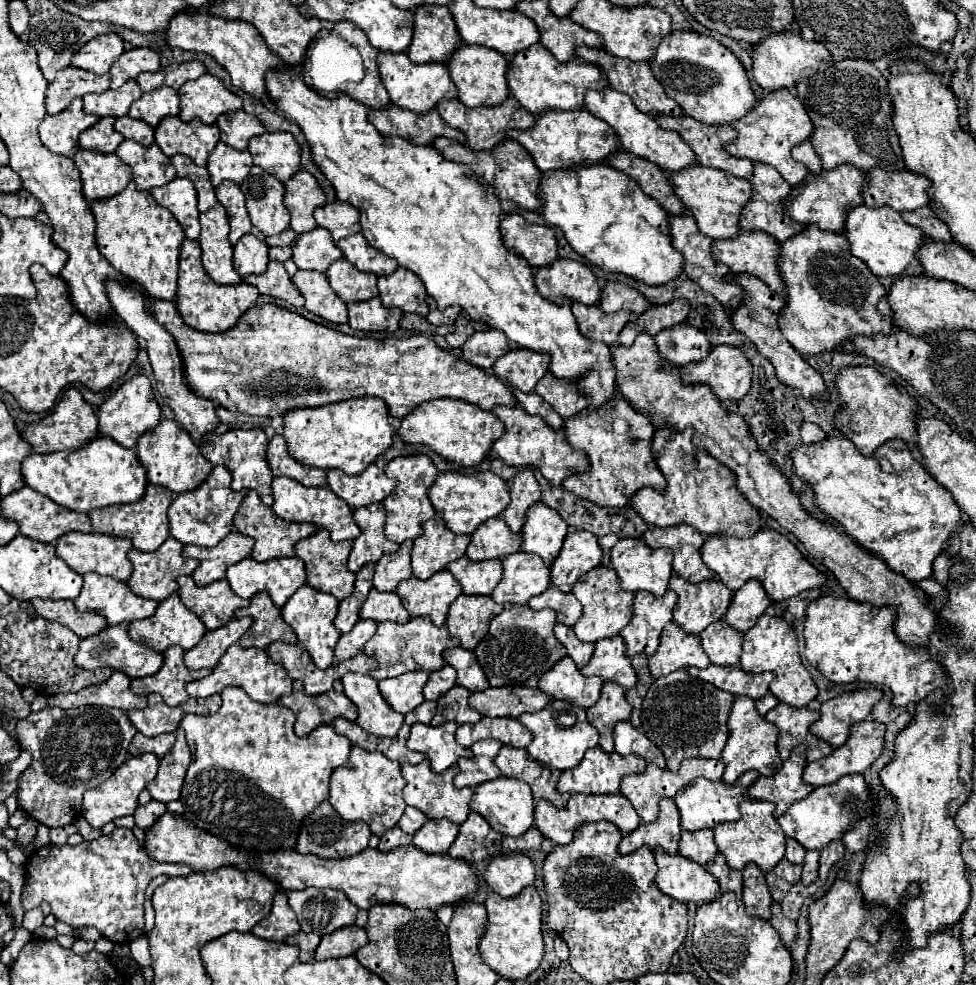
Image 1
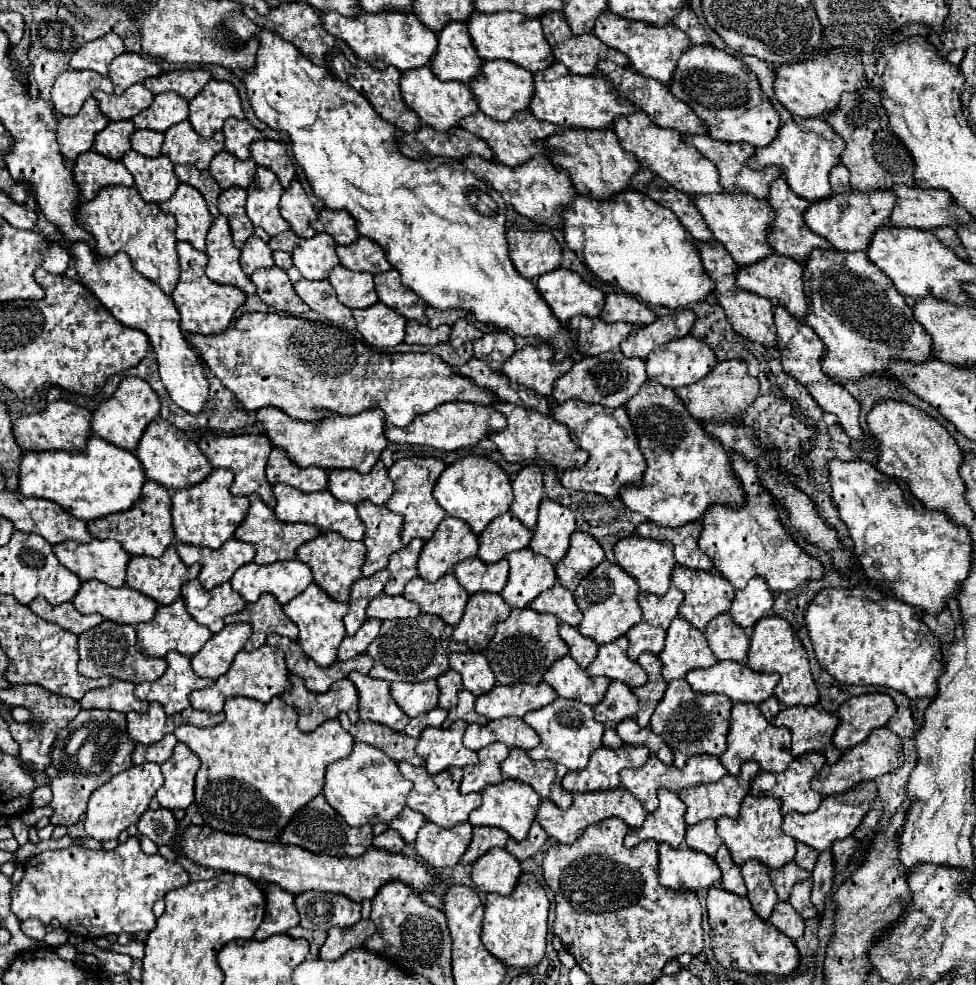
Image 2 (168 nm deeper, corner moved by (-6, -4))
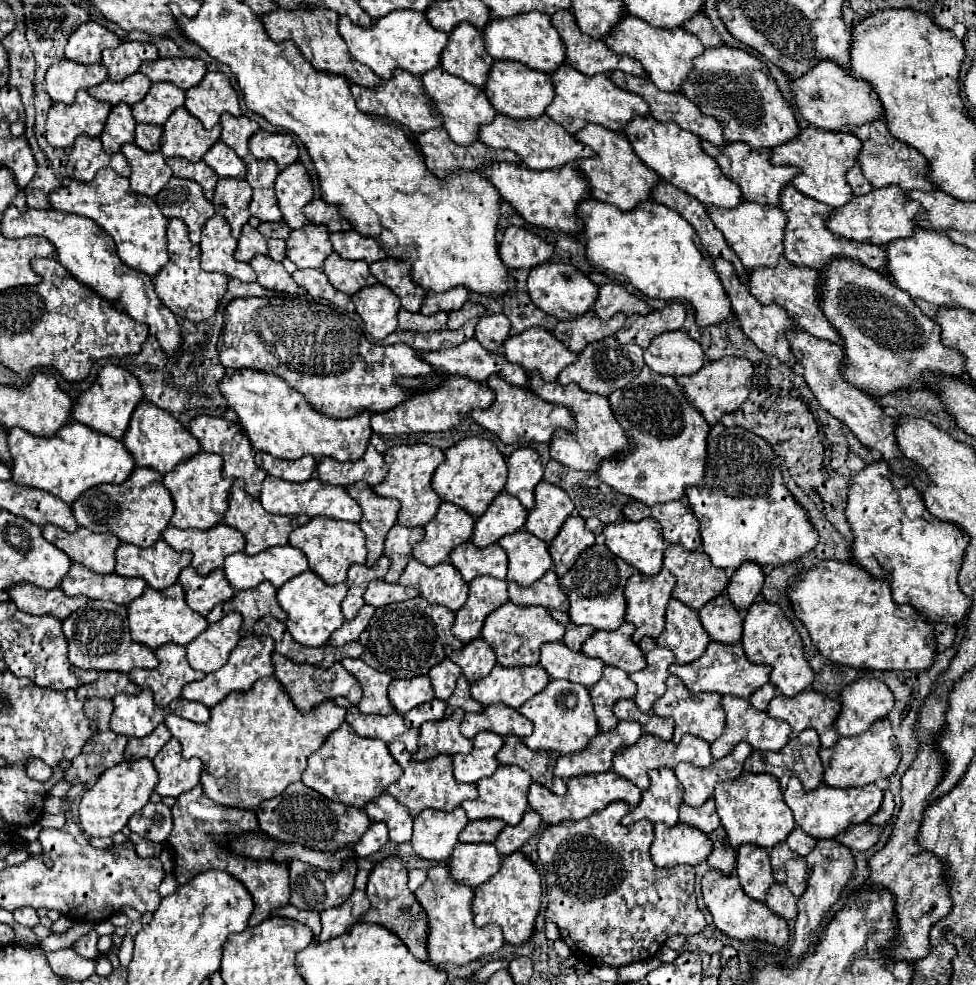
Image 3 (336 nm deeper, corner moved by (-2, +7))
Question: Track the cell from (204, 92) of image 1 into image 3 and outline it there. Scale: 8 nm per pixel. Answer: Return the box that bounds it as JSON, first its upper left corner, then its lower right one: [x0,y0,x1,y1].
[185,73,241,129]

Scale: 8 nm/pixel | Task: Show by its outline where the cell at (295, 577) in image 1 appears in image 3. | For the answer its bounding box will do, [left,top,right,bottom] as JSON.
[223,545,309,591]

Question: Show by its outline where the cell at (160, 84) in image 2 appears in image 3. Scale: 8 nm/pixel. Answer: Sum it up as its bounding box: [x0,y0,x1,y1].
[139,57,207,91]

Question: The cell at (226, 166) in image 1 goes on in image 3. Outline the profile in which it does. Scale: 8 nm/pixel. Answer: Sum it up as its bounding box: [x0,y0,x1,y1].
[203,141,245,179]

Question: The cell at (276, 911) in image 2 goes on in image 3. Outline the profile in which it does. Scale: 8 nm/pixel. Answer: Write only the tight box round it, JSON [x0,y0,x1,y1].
[167,785,289,927]

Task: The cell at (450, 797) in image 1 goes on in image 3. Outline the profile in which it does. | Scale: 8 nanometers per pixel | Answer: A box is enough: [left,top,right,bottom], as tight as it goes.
[387,741,477,817]

